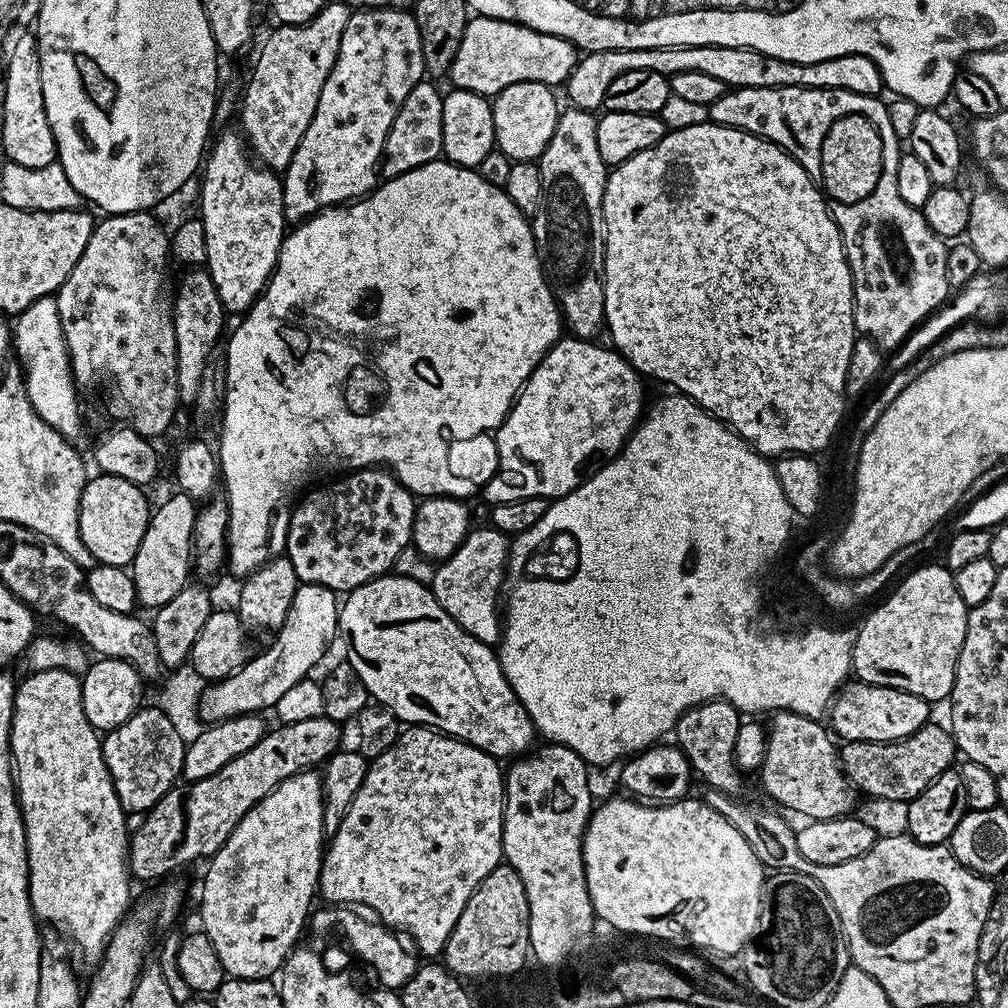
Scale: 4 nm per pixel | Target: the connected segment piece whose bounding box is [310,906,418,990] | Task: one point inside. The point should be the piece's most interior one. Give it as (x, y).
(377, 944)

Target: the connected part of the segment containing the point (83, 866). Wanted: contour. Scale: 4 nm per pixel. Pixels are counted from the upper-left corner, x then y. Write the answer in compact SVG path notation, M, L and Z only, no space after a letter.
M42 670L32 672L24 681L19 681L16 698L12 701L12 731L8 733L8 747L12 754L14 769L14 783L16 794L20 802L20 817L24 819L24 833L26 834L26 854L28 855L28 897L32 903L32 912L41 925L56 924L56 928L64 936L72 939L72 944L91 962L99 961L104 955L104 948L112 937L113 930L124 919L133 899L132 888L128 885L130 873L128 871L128 842L130 839L130 824L126 819L123 806L118 802L118 794L112 785L108 767L104 761L104 750L101 737L92 723L86 718L86 710L82 702L82 680L75 672L66 670Z

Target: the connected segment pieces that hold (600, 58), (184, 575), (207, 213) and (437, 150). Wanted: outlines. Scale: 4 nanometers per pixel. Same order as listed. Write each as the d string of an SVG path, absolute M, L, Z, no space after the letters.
M717 44L686 46L685 48L615 48L589 52L577 59L574 70L566 81L567 103L571 107L581 108L587 112L603 109L606 90L610 90L610 82L614 82L618 74L626 74L626 70L658 70L669 78L679 72L694 70L698 74L711 74L729 89L785 88L786 86L833 88L834 90L850 90L854 94L863 96L879 97L884 88L884 80L880 76L878 66L874 66L870 58L858 54L846 54L813 64L799 64L767 56L752 48L731 48Z
M178 490L157 511L151 513L138 554L130 566L130 574L137 584L137 601L150 608L160 607L174 598L189 580L192 568L192 532L196 522L195 499Z
M239 131L224 132L211 145L210 151L207 153L206 159L202 164L202 176L204 172L204 181L200 184L200 216L198 215L199 223L204 226L204 237L206 238L206 254L204 255L204 264L208 269L210 278L214 282L214 286L218 290L218 298L222 302L225 313L243 314L252 307L254 301L264 292L264 288L268 285L268 279L272 277L272 271L276 269L276 259L280 253L280 247L286 235L286 221L284 218L284 185L281 177L277 175L273 169L261 166L250 155L250 149L246 143L245 137Z
M425 78L414 86L414 90L410 90L410 94L406 94L384 143L382 172L385 177L400 176L418 166L429 164L432 160L441 159L444 151L442 146L444 96L435 86L437 85L431 79Z

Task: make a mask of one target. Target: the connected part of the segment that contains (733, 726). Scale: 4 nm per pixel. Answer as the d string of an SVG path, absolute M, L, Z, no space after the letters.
M708 700L680 715L674 729L674 740L686 758L692 763L692 771L705 780L709 789L727 794L736 794L743 786L745 777L736 763L734 737L738 735L742 714L733 706L731 700Z

